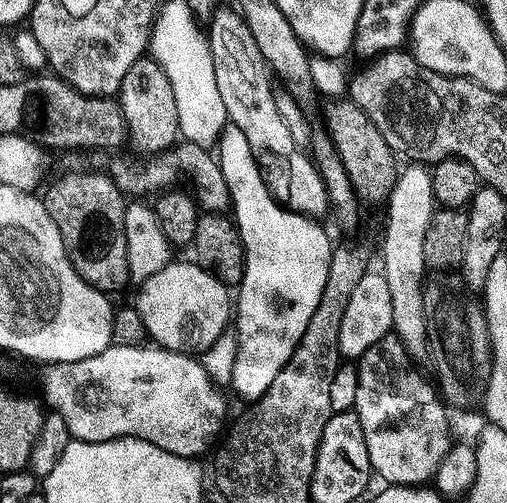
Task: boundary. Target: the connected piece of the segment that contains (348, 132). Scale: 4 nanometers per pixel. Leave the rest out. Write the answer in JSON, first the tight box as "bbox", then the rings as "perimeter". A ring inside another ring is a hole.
{"bbox":[324,100,399,205],"perimeter":[[[341,100],[329,105],[330,108],[325,112],[324,127],[334,142],[335,150],[346,167],[357,195],[366,205],[388,205],[399,175],[398,153],[393,152],[391,146],[387,146],[387,138],[379,134],[379,126],[375,126],[375,122],[371,122],[371,118],[367,118],[367,114],[363,114],[363,110],[356,104]]]}

